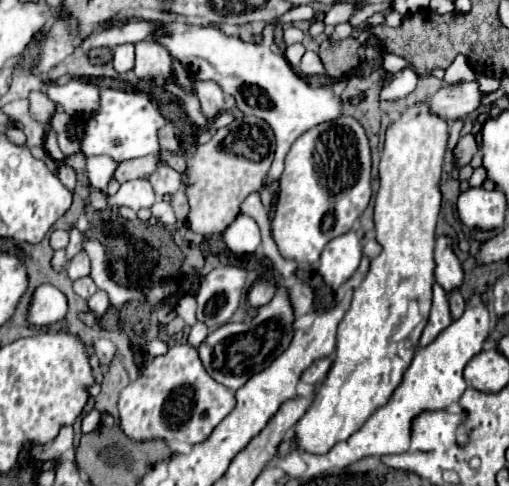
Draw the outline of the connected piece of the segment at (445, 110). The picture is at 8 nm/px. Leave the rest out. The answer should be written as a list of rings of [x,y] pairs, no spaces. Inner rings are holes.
[[[462,81],[462,83],[448,85],[436,91],[432,97],[426,99],[426,105],[432,115],[442,117],[446,121],[454,121],[454,119],[466,117],[472,111],[476,111],[480,107],[482,97],[484,95],[478,91],[476,81],[472,83]]]

